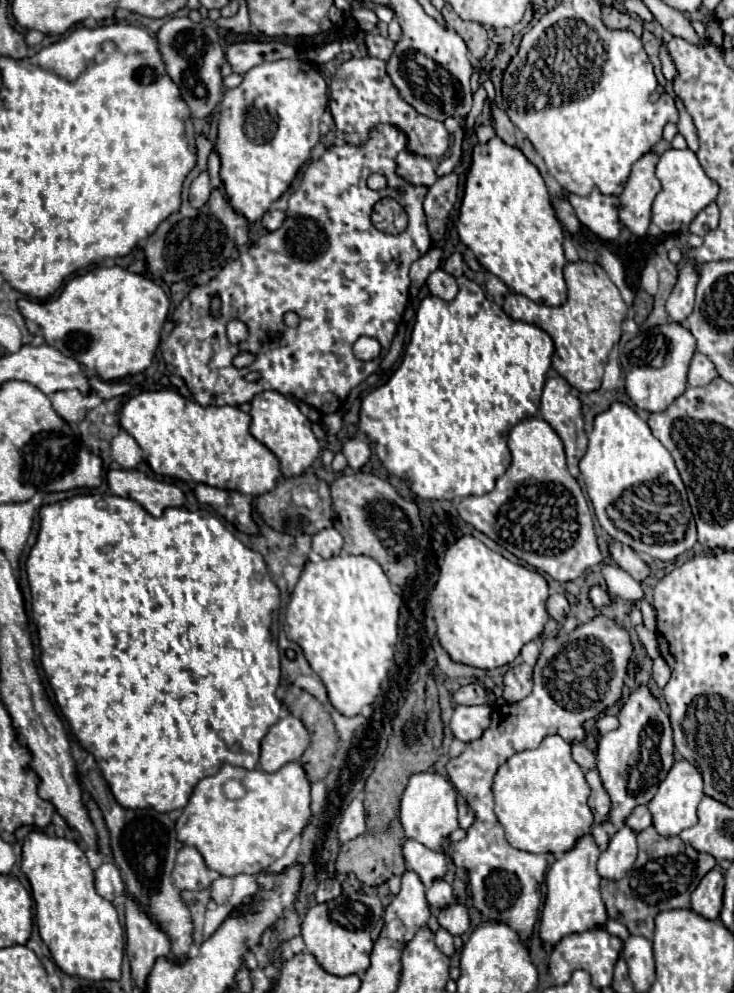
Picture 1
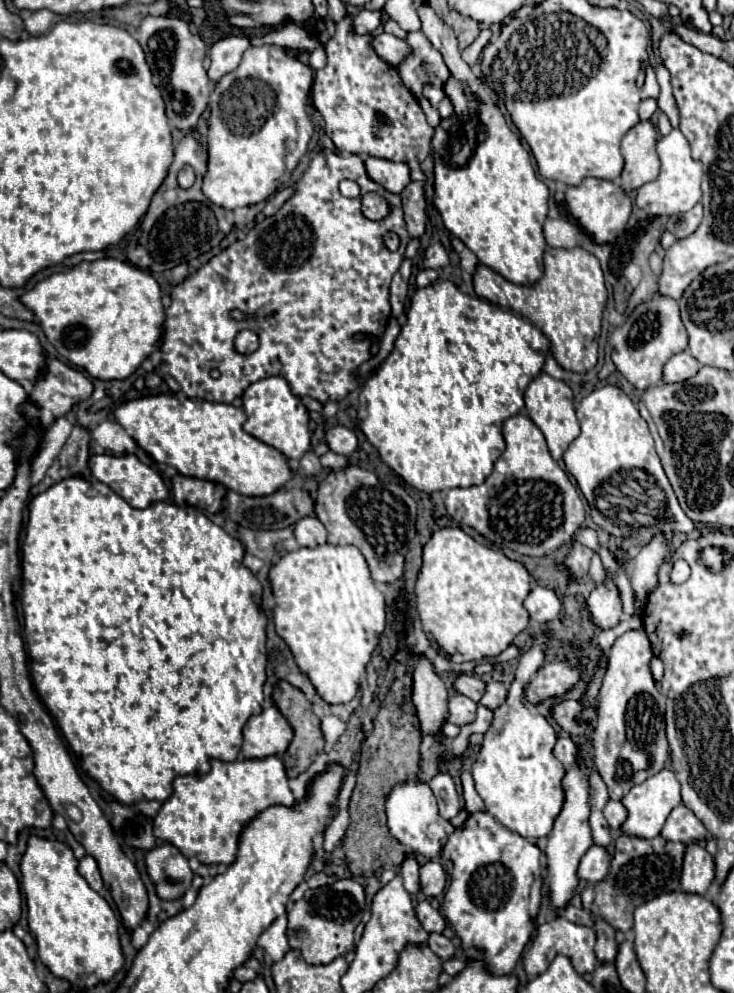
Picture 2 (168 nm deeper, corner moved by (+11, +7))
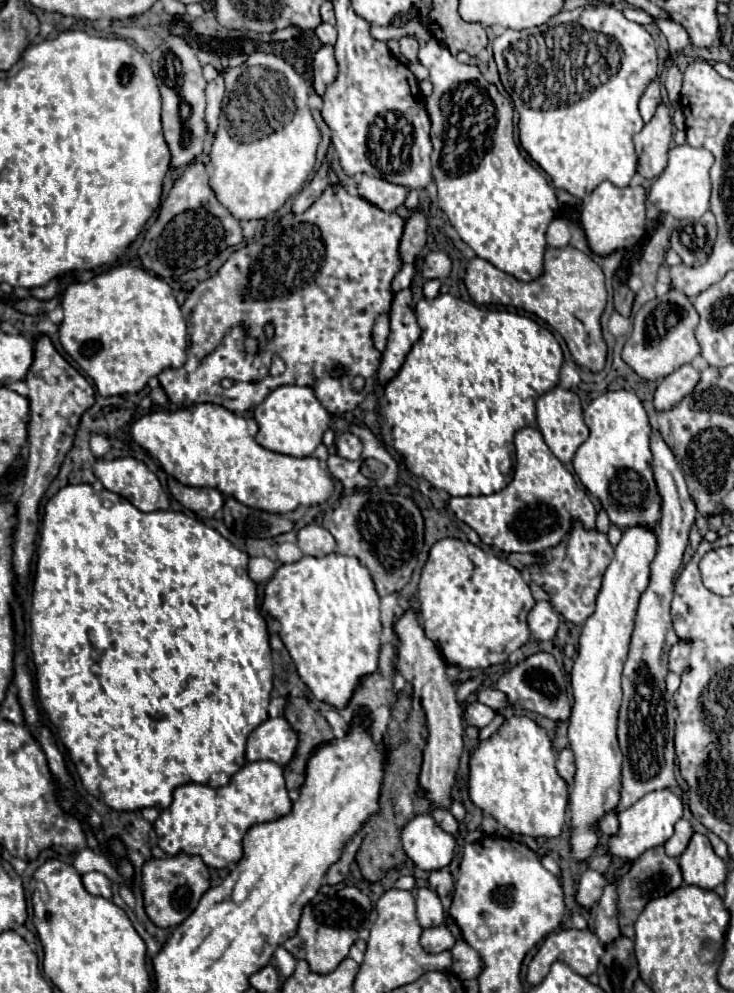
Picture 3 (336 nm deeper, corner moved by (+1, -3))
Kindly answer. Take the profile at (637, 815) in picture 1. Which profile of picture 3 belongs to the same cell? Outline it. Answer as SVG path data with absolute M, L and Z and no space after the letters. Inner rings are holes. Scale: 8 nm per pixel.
M607 813L601 821L599 821L599 831L603 835L613 835L613 831L617 831L619 823L617 823L617 815L615 813Z

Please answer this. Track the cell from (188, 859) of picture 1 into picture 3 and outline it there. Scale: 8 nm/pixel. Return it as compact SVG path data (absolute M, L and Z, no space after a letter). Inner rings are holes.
M177 853L175 857L149 859L141 869L143 905L157 927L175 927L197 907L201 895L209 889L209 869L197 855Z

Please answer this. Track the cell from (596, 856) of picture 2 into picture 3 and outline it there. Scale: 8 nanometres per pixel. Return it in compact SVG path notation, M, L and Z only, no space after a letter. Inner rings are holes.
M585 871L579 879L579 887L577 887L577 895L575 895L575 901L583 907L583 909L591 909L599 897L601 897L601 891L605 887L605 883L609 883L609 877L607 875L601 875L597 871Z

